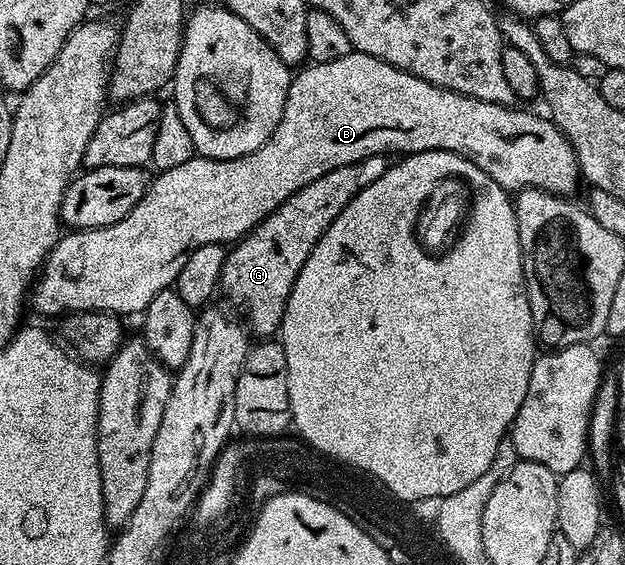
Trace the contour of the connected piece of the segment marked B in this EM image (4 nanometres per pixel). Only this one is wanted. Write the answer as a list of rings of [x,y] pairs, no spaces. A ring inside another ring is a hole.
[[[356,51],[343,55],[343,59],[331,59],[331,63],[306,64],[301,71],[298,77],[296,74],[290,80],[287,103],[275,131],[258,149],[226,161],[195,155],[180,167],[162,169],[150,180],[143,199],[139,199],[119,223],[66,232],[45,256],[45,263],[31,289],[31,305],[45,317],[60,318],[86,311],[144,314],[151,299],[176,282],[192,250],[204,245],[240,241],[268,213],[295,195],[295,191],[319,179],[319,175],[327,175],[327,171],[335,171],[335,167],[371,155],[408,155],[438,149],[475,163],[507,191],[541,189],[544,193],[568,198],[577,189],[581,177],[577,156],[561,128],[548,116],[540,117],[518,107],[487,103],[456,93],[454,89],[441,89],[385,61]]]

